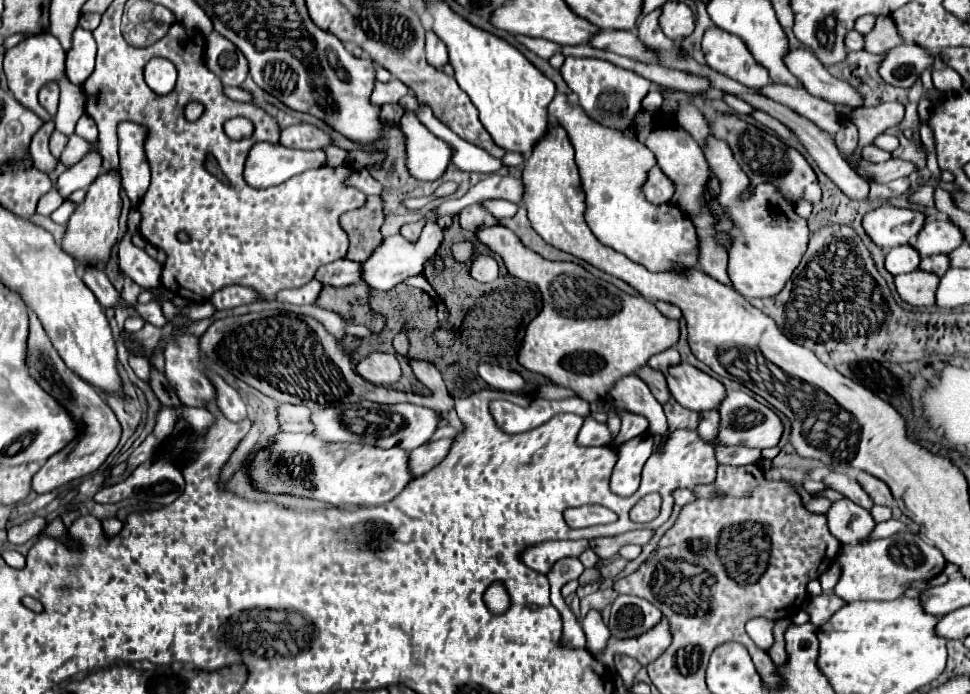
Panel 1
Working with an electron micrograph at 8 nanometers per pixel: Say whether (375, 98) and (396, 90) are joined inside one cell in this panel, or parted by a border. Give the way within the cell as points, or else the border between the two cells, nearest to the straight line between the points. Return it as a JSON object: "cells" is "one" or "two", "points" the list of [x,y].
{"cells":"one","points":[[385,96]]}

